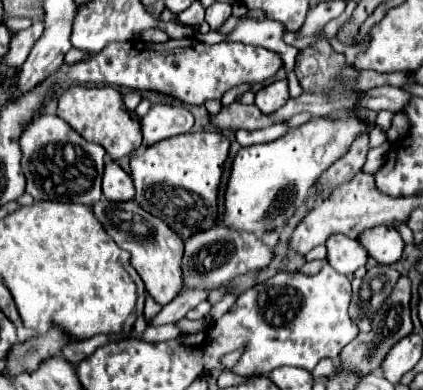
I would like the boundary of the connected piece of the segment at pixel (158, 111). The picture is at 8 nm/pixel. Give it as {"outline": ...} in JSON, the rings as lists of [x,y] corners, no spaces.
{"outline":[[[155,104],[141,120],[143,146],[149,148],[165,138],[189,132],[193,126],[193,114],[179,104]]]}

